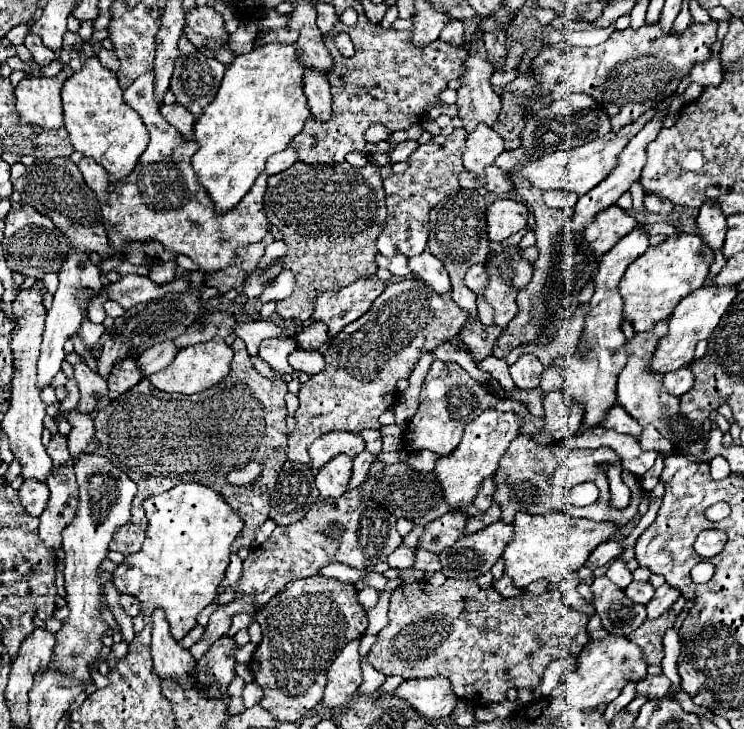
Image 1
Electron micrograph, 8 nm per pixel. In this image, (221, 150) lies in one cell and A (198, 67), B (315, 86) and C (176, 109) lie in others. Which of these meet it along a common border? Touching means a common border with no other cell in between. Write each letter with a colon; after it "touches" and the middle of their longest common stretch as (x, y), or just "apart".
A: touches (215, 94)
B: touches (303, 92)
C: touches (193, 128)

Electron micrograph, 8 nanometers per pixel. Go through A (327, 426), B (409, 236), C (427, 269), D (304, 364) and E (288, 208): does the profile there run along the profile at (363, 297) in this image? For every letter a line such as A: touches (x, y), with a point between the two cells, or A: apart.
A: touches (363, 314)
B: apart
C: apart
D: apart
E: touches (336, 289)

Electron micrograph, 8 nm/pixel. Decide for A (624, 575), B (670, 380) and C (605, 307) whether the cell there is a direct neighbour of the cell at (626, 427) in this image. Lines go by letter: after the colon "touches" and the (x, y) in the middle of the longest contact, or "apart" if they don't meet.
A: apart
B: apart
C: touches (606, 413)

